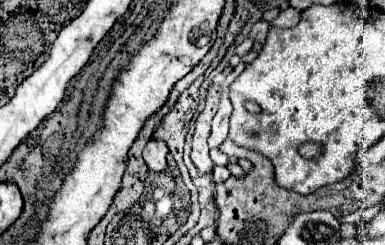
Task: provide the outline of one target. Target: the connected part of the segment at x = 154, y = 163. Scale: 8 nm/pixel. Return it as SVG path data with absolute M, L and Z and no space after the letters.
M149 140L145 150L143 150L143 158L145 158L145 164L151 172L163 172L167 168L167 162L165 162L165 156L167 156L167 144L161 142L161 140Z

